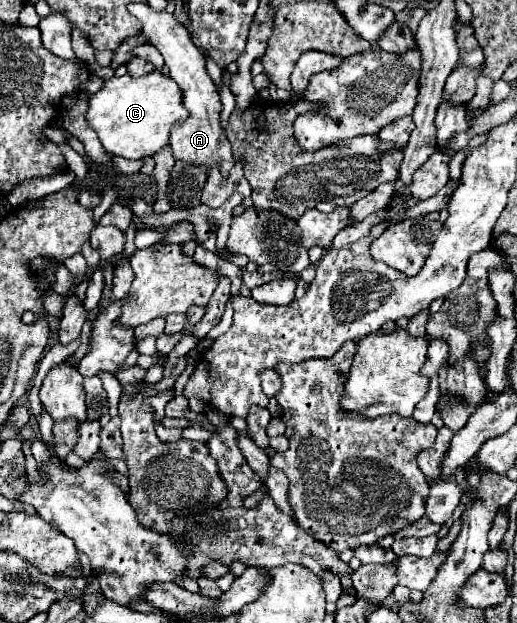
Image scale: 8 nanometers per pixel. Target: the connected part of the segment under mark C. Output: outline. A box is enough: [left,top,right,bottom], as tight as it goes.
[85,70,189,160]

